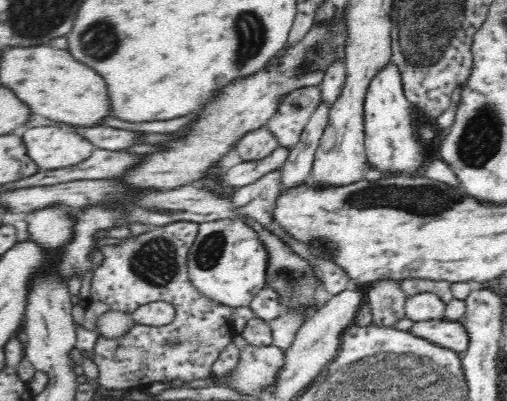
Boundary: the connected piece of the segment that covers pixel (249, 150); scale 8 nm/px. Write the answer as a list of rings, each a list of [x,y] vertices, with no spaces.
[[[265,127],[245,134],[237,144],[235,154],[243,162],[258,162],[268,158],[278,147],[277,138]]]

